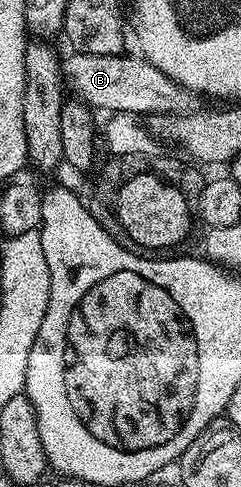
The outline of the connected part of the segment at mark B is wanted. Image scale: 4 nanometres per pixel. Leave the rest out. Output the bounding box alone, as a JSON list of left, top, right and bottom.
[62,52,201,116]

